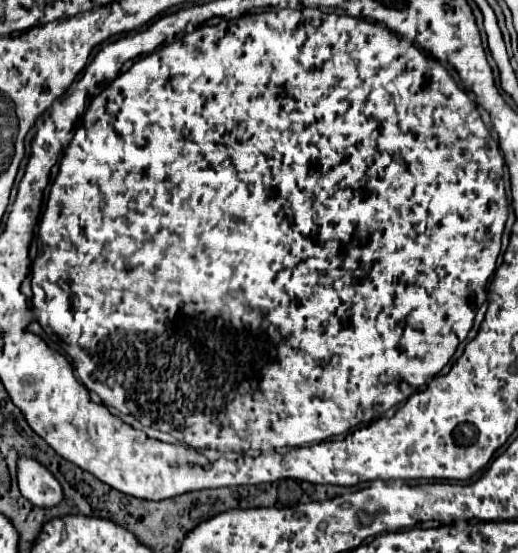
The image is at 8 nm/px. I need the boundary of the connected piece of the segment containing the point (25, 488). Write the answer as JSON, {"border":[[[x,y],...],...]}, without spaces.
{"border":[[[21,457],[19,459],[19,489],[25,499],[29,499],[33,505],[49,509],[63,501],[63,489],[55,481],[55,477],[37,461]]]}

